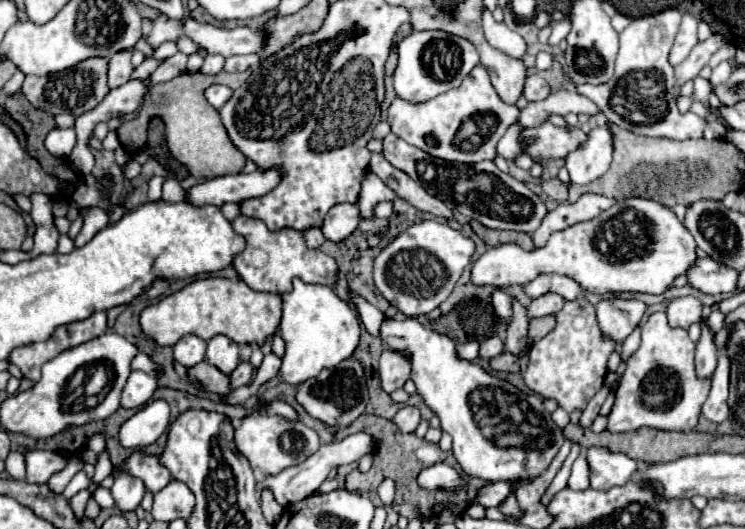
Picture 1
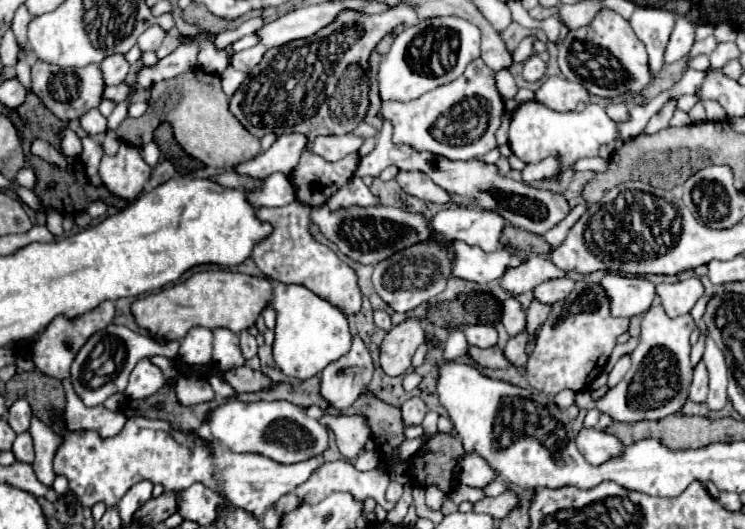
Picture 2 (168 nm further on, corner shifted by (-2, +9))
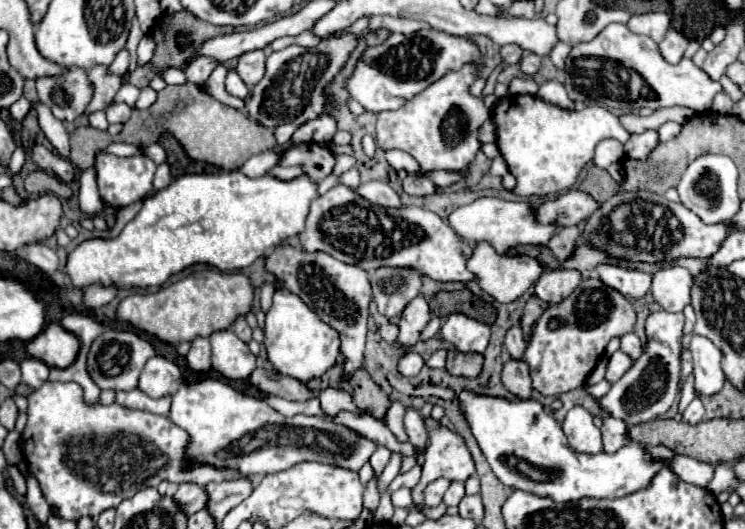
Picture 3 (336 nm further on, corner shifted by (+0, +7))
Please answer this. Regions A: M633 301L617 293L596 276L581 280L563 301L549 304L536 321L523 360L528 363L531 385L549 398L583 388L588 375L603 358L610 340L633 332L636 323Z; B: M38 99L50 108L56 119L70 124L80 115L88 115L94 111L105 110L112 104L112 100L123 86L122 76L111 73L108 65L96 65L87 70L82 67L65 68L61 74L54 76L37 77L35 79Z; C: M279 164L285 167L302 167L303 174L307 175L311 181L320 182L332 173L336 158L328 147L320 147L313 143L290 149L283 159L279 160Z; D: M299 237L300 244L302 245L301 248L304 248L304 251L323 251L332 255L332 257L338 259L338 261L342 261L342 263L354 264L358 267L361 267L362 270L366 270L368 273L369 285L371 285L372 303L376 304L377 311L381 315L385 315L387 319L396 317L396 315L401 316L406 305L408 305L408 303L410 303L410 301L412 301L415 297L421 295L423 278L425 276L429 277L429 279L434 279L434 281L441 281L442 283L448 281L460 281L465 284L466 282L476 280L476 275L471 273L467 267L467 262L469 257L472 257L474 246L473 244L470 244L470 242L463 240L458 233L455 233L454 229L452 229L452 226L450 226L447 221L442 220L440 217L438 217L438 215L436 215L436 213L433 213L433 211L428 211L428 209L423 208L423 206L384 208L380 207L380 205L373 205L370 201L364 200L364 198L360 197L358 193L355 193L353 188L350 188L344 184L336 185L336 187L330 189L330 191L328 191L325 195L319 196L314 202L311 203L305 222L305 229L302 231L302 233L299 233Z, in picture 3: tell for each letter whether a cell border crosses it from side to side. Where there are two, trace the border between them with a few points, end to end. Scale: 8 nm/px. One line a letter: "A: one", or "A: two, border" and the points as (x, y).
A: one
B: two, border (88, 70), (87, 77), (93, 85), (93, 92), (85, 108), (85, 114)
C: one
D: two, border (368, 273), (380, 266), (402, 266), (414, 268), (424, 276)

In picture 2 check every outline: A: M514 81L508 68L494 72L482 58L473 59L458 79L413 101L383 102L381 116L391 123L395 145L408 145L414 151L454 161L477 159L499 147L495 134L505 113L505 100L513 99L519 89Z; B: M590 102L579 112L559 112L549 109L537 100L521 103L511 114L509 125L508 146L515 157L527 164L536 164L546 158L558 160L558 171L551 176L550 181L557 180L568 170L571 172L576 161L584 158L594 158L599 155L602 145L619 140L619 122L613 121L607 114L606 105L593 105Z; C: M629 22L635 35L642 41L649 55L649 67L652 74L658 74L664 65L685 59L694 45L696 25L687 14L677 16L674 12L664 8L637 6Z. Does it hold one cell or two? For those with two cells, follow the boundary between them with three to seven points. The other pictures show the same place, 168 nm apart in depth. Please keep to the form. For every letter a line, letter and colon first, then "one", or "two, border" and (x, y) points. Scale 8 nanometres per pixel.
A: two, border (495, 72), (494, 84), (497, 92), (504, 100)
B: one
C: two, border (677, 16), (664, 49), (663, 60), (665, 63)

